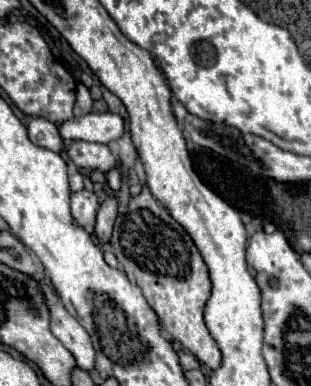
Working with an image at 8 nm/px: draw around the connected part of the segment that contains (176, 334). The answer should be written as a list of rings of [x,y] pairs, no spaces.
[[[144,187],[138,197],[132,197],[120,209],[110,243],[122,271],[142,289],[148,305],[158,315],[160,327],[196,355],[200,363],[218,369],[222,355],[202,317],[212,289],[208,267],[184,227],[172,219],[168,209]]]

